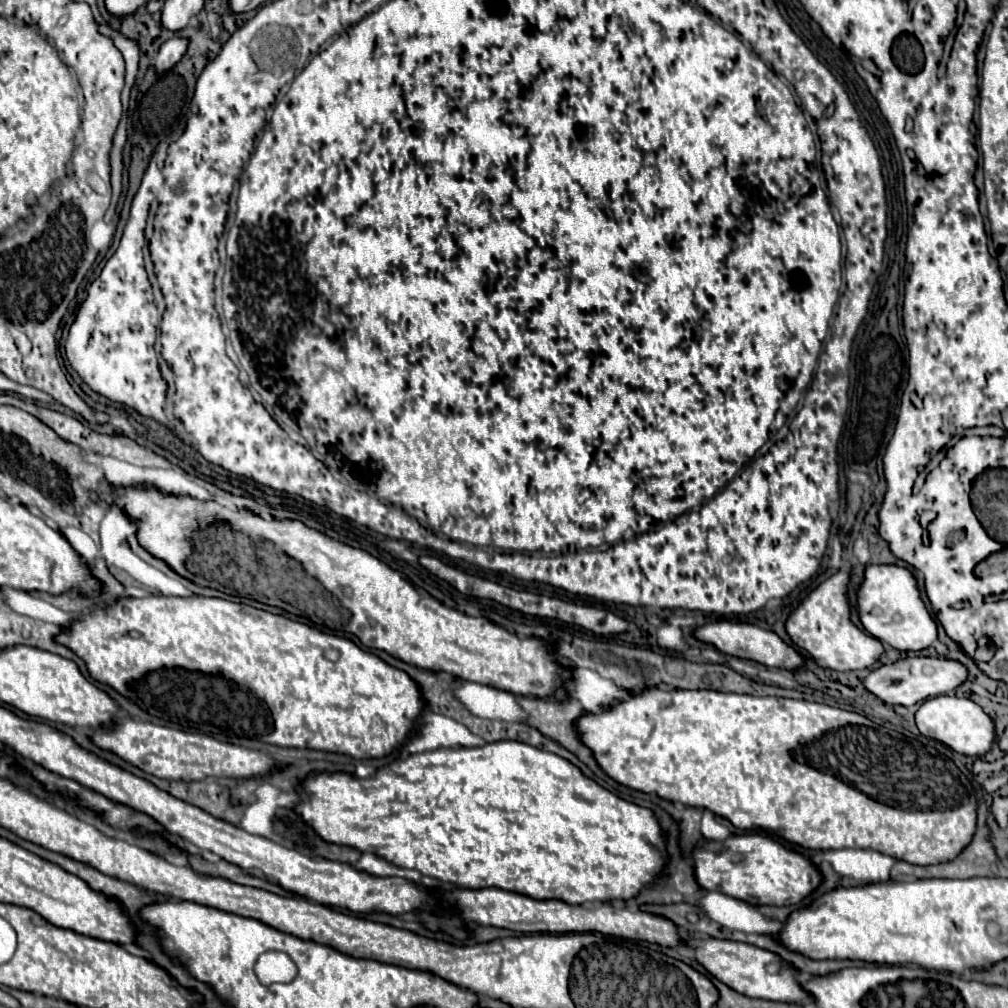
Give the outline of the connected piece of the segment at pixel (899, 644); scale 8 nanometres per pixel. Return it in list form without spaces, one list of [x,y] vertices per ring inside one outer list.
[[[867,566],[863,586],[857,594],[857,602],[865,630],[897,650],[925,650],[937,640],[937,624],[921,600],[917,580],[913,572],[903,566]]]

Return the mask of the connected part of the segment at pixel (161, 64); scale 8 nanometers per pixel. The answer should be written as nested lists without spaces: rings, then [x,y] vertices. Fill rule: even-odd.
[[[169,38],[155,60],[155,68],[157,70],[171,70],[187,52],[189,48],[189,38]]]

